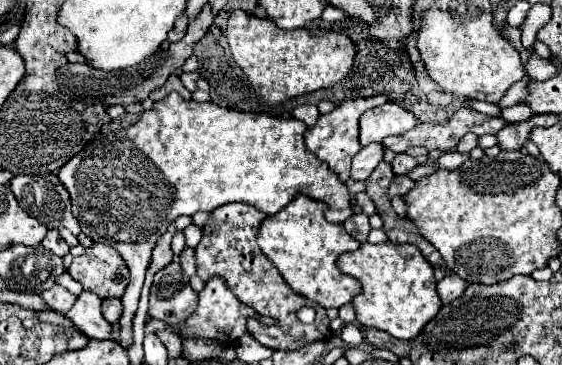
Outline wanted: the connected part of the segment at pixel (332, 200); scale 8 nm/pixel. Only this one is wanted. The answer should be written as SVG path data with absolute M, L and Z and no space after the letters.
M169 93L153 103L151 111L143 111L141 115L125 113L103 125L101 131L95 133L95 137L63 165L63 169L59 169L59 181L71 195L71 211L79 221L81 231L97 243L111 245L131 271L131 285L127 285L127 293L121 297L123 317L119 321L121 345L125 349L133 343L131 319L137 311L141 287L151 261L151 249L177 217L195 215L197 211L213 211L233 201L249 203L267 215L275 215L301 193L315 201L323 201L327 205L325 219L331 223L343 223L353 215L349 207L349 191L337 175L327 169L327 163L307 151L303 141L305 131L307 125L297 119L287 121L265 113L241 113L223 109L215 103L185 101L177 93Z

